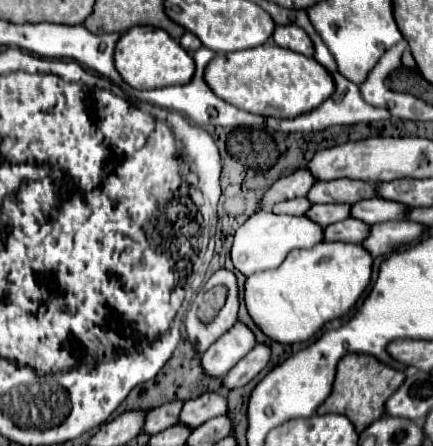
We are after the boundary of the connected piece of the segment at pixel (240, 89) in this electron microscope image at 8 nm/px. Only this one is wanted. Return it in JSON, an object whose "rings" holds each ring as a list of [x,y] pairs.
{"rings":[[[272,41],[234,53],[218,53],[206,65],[204,81],[214,91],[214,95],[242,111],[290,119],[312,111],[334,91],[330,73],[316,59],[280,49]]]}

